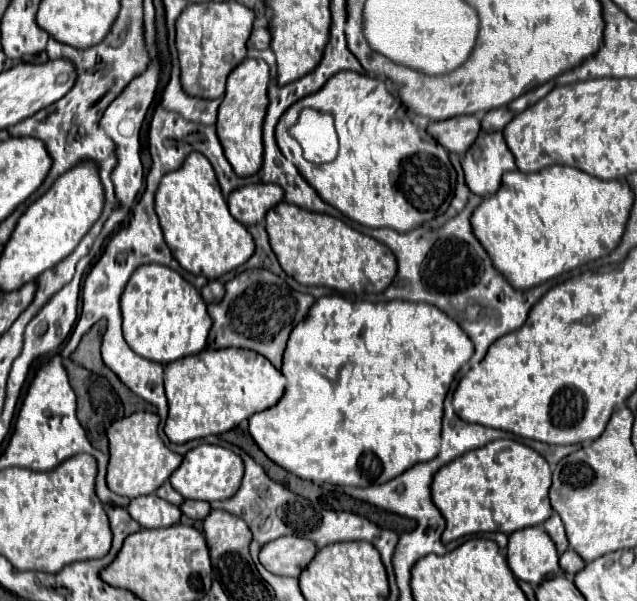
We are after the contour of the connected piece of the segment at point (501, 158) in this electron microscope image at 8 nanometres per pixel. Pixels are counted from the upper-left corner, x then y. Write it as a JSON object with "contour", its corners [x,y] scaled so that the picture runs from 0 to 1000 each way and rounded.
{"contour":[[[782,218],[754,225],[747,238],[732,251],[725,278],[738,318],[760,328],[763,321],[772,324],[785,314],[788,291],[794,285],[807,285],[810,268],[791,235],[791,225]]]}

